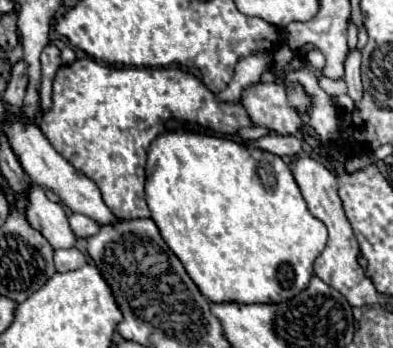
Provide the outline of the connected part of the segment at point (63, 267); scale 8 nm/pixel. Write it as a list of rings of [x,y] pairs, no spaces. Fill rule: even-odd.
[[[67,248],[67,250],[55,250],[55,268],[59,272],[69,272],[85,266],[85,256],[77,248]]]

